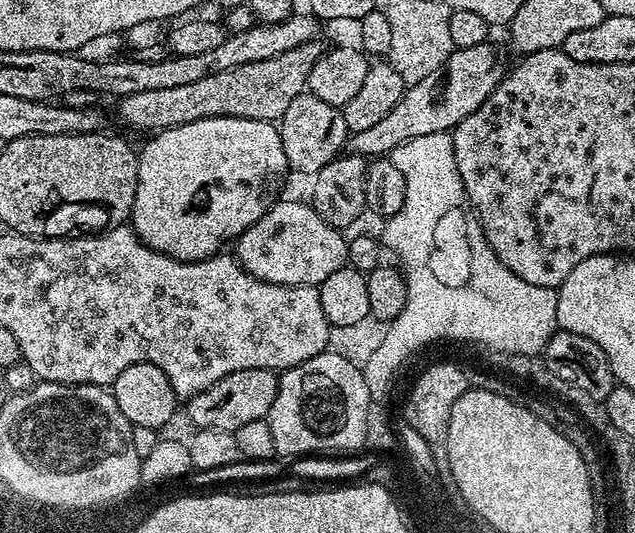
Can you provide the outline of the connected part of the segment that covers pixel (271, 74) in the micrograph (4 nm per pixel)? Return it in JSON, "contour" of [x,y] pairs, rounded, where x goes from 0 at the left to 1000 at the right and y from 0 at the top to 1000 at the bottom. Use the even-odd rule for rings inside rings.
{"contour":[[[499,77],[496,81],[483,81],[482,84],[469,84],[466,92],[455,92],[450,99],[439,101],[438,107],[424,107],[419,114],[394,114],[394,122],[375,122],[369,129],[354,129],[350,137],[335,137],[331,144],[317,144],[312,152],[294,156],[269,167],[235,167],[230,174],[205,174],[203,178],[187,180],[189,193],[189,223],[202,238],[211,238],[220,246],[233,246],[231,250],[244,250],[247,246],[260,246],[269,238],[280,235],[299,235],[299,227],[318,227],[331,220],[381,220],[394,227],[419,227],[420,231],[438,227],[444,220],[444,212],[450,212],[450,205],[457,199],[457,189],[463,182],[480,176],[482,158],[488,144],[488,129],[494,129],[494,114],[501,114],[501,107],[507,107],[513,94],[512,83]]]}

